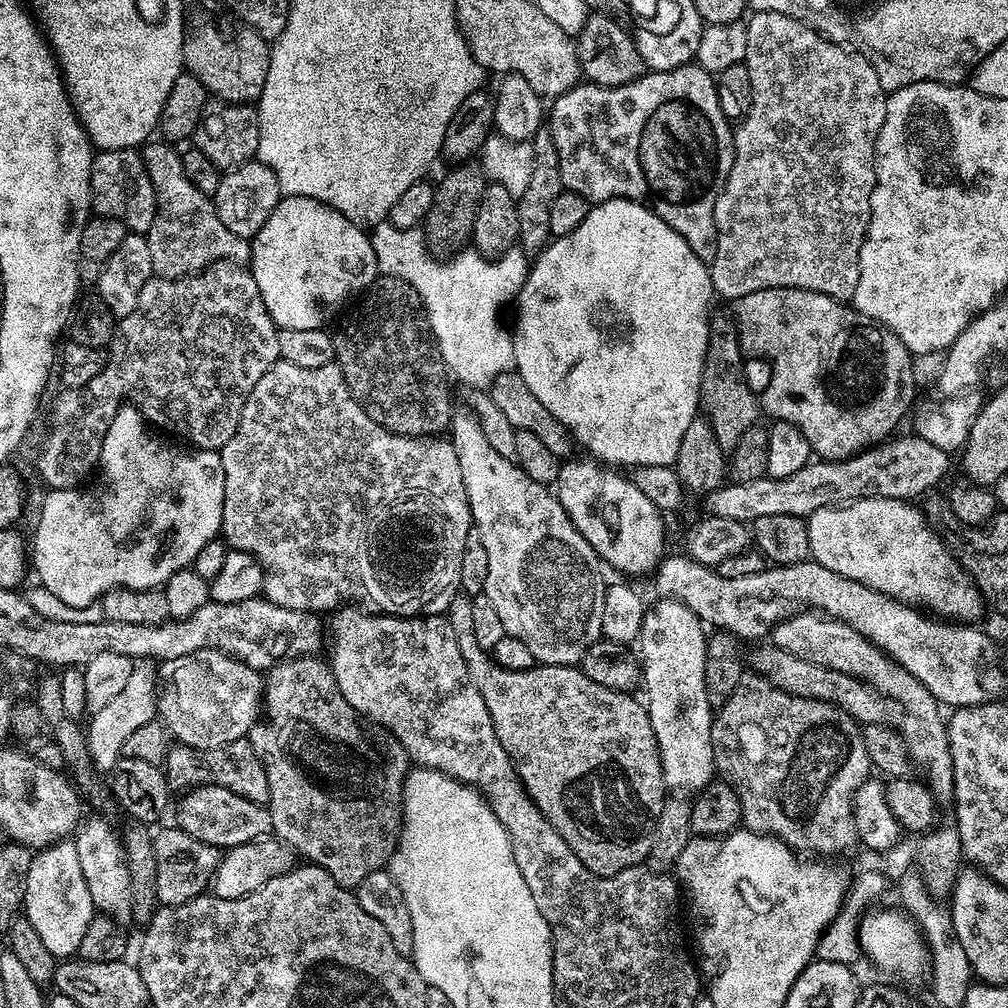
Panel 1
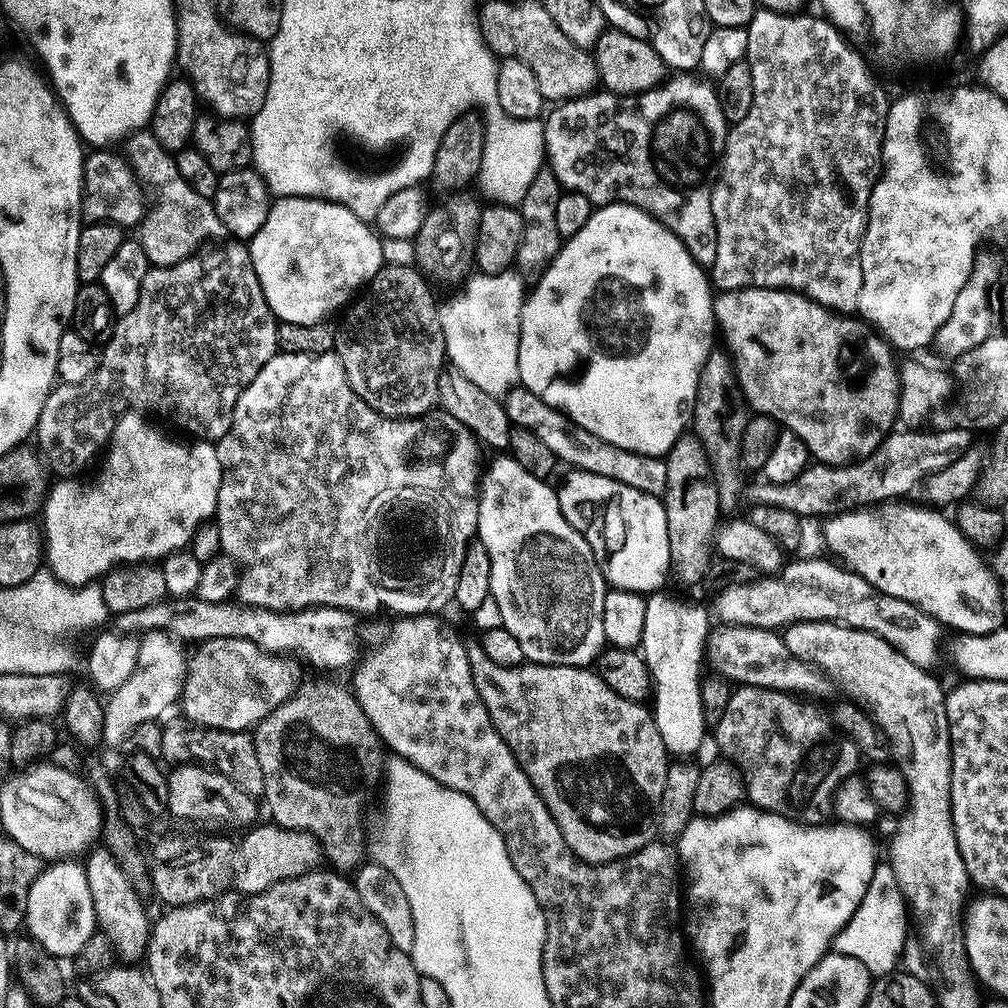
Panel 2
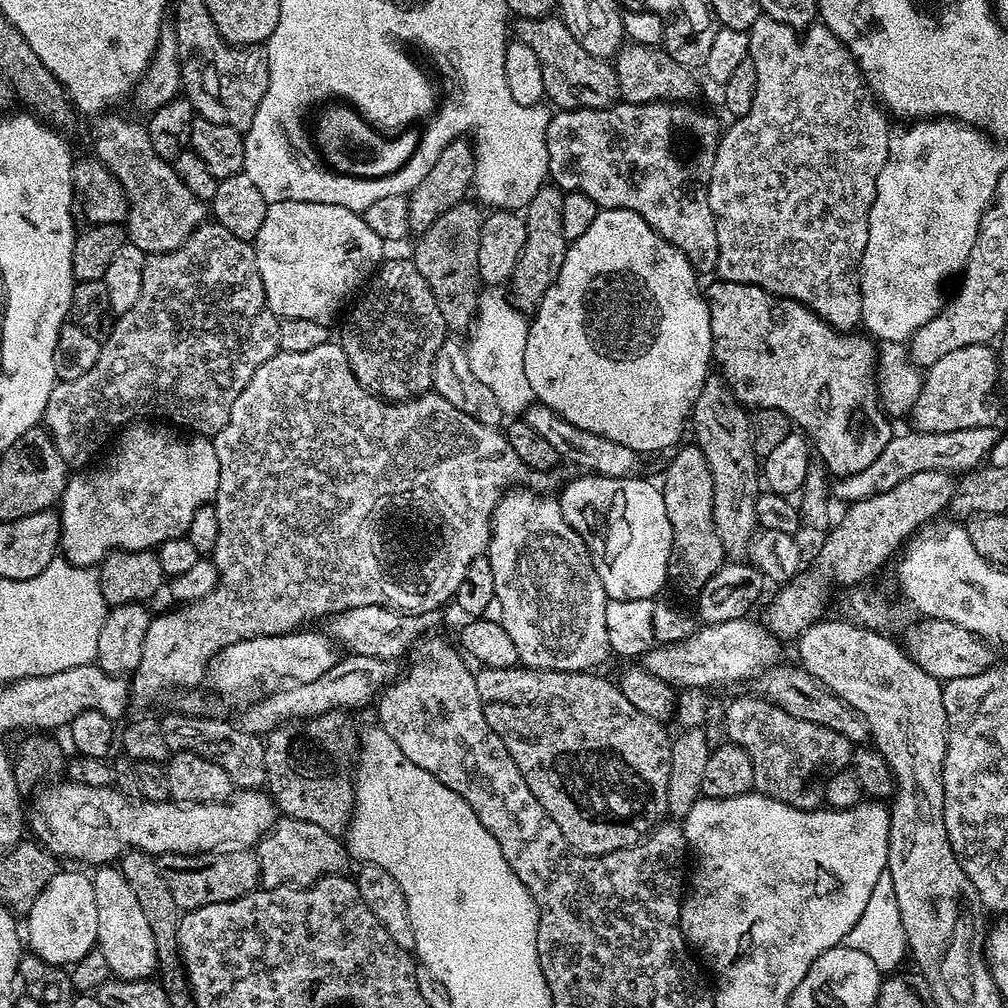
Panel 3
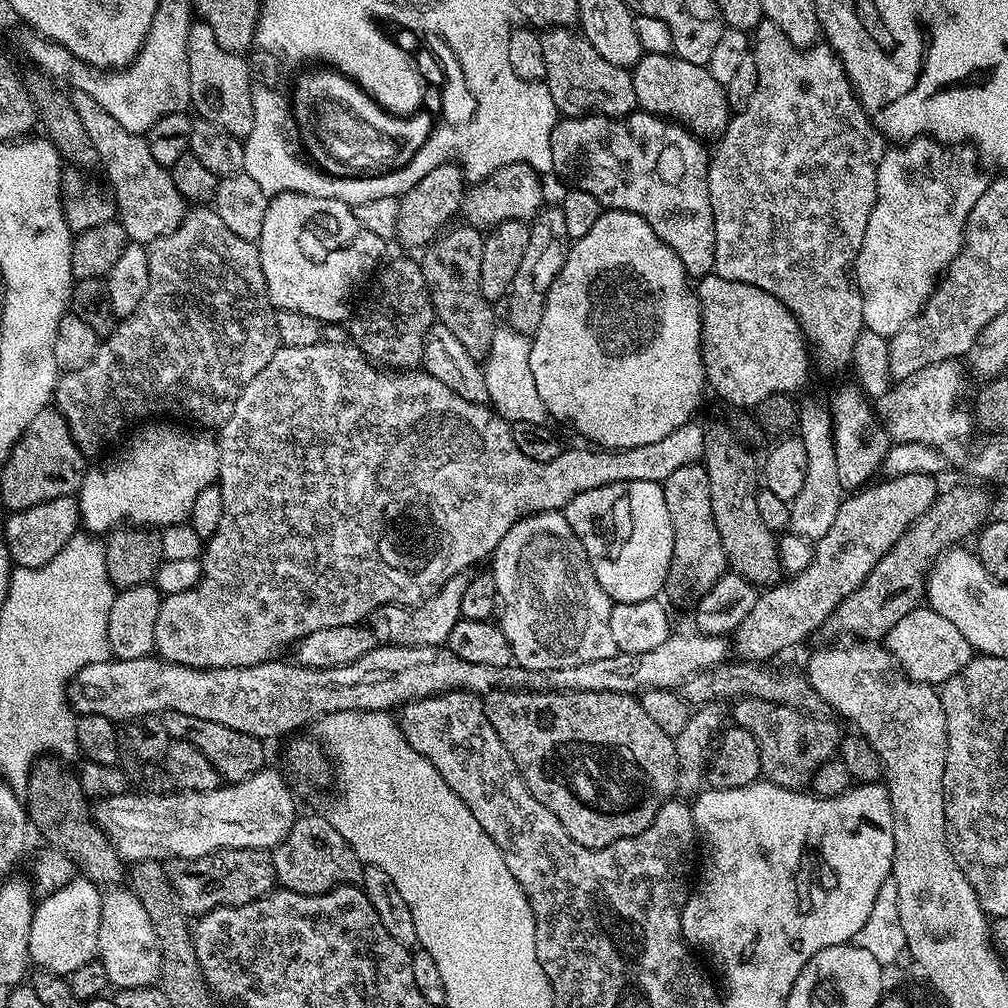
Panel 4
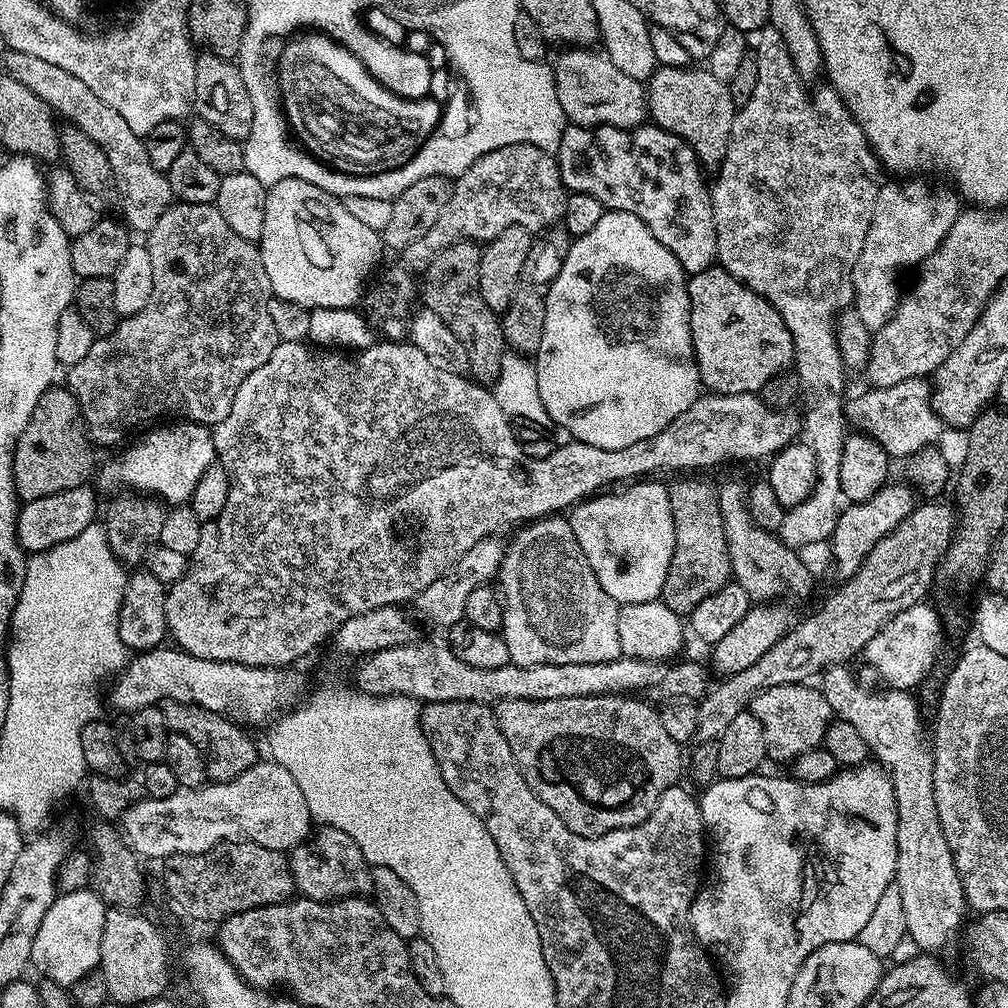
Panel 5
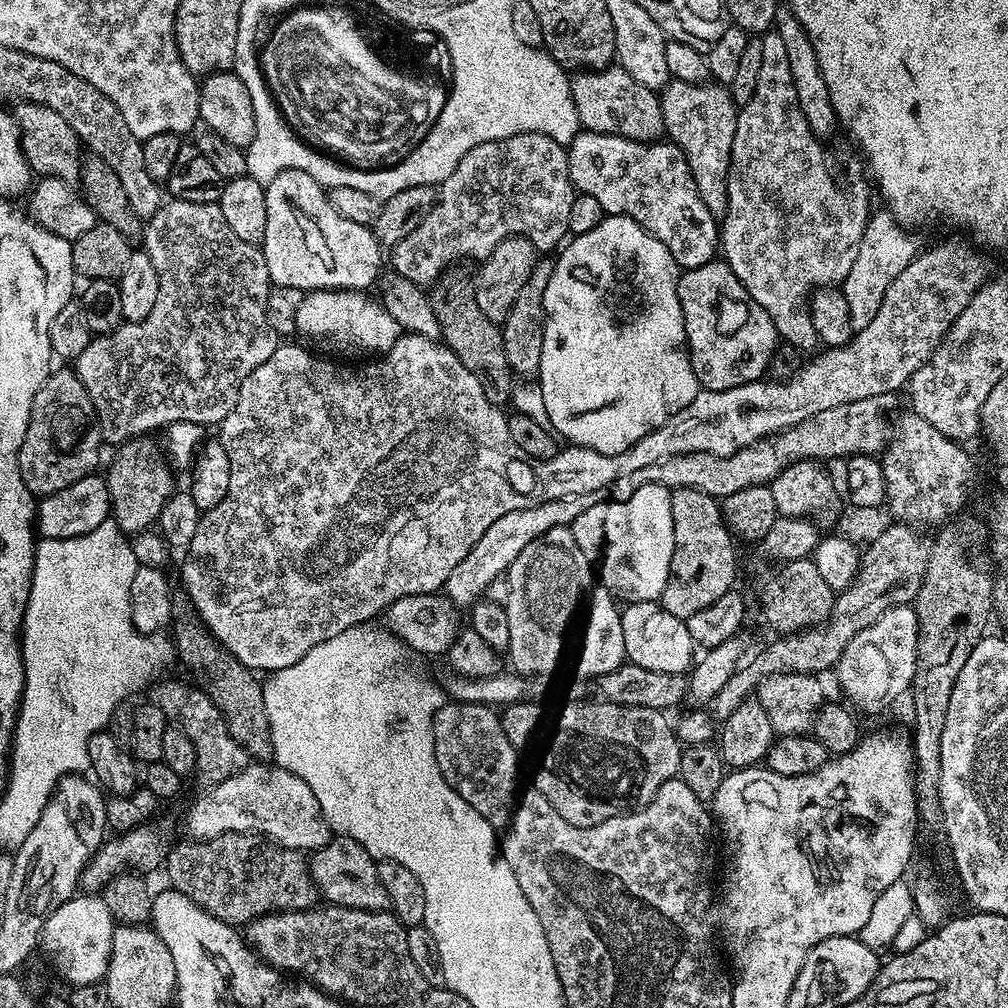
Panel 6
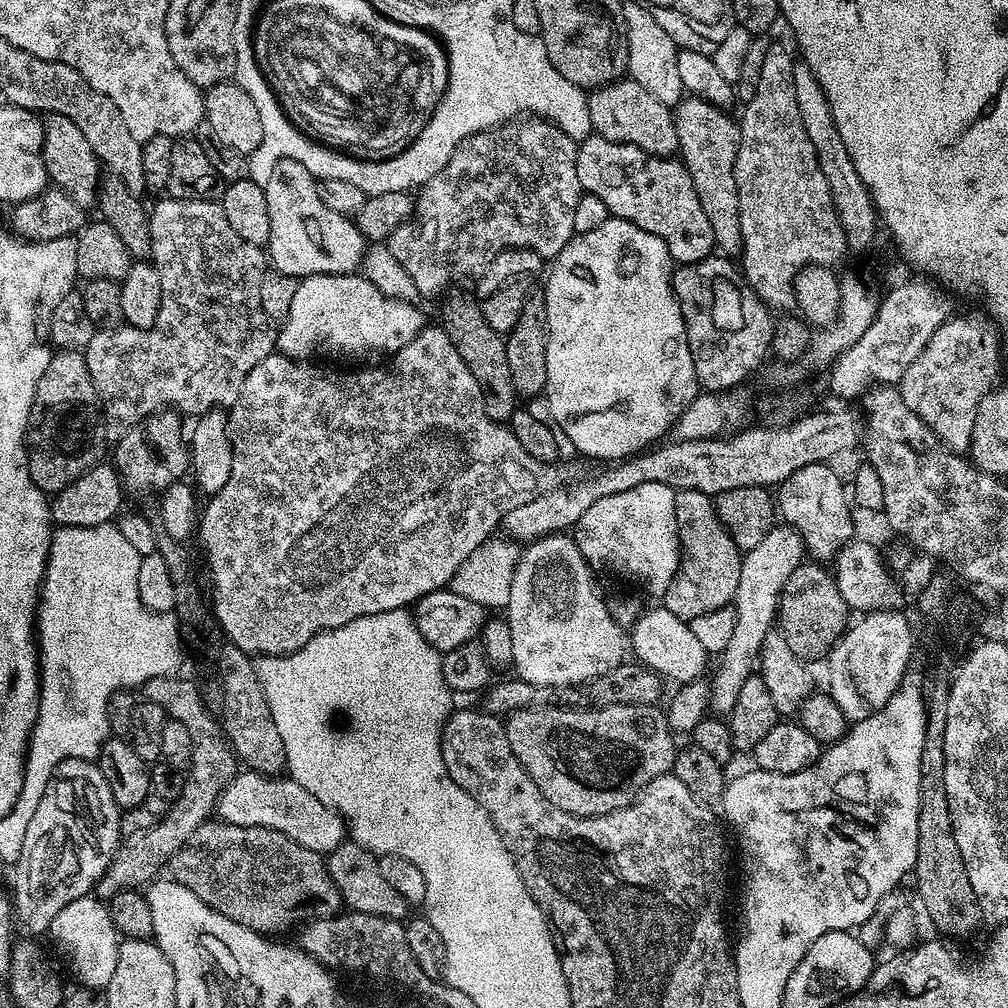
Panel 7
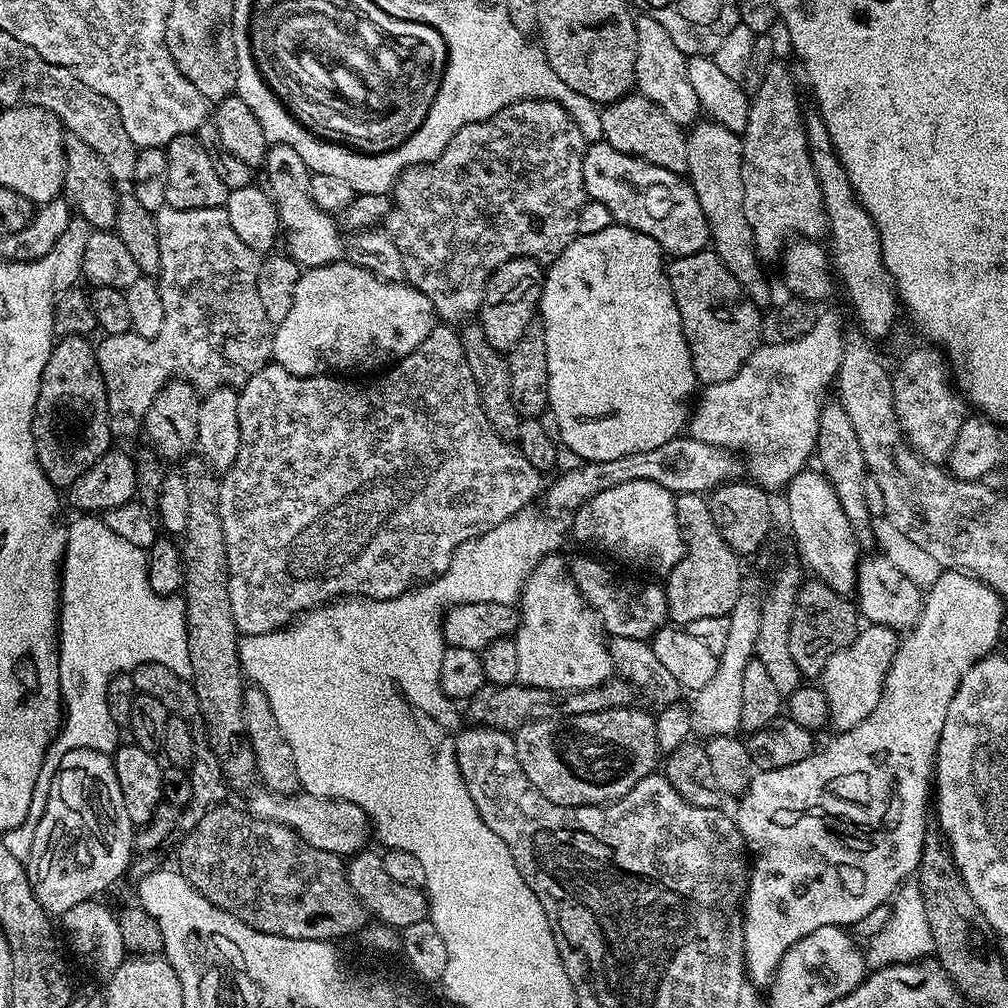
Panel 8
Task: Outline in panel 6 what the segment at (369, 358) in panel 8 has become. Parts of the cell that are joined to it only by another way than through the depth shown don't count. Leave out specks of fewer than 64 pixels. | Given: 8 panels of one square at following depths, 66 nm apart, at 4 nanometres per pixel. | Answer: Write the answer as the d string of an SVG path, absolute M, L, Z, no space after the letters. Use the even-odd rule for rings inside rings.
M320 288L316 292L310 292L304 295L302 298L302 306L298 306L298 326L296 327L297 333L302 337L305 336L309 340L307 343L311 345L313 349L319 350L324 354L336 354L332 352L376 352L372 354L383 354L389 352L390 349L394 346L394 342L401 336L402 329L400 326L400 321L395 320L387 310L385 310L383 303L379 299L373 298L371 300L368 297L369 293L364 290L349 290L347 288Z

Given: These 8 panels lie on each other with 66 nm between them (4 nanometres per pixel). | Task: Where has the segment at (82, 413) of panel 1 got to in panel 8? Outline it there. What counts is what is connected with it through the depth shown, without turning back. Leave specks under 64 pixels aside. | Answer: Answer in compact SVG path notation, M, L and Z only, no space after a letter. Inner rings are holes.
M165 206L155 213L156 229L158 230L158 251L162 254L162 266L158 277L161 285L180 284L180 372L179 379L190 382L197 393L207 394L215 388L239 389L258 370L262 370L265 364L272 360L272 334L274 325L266 318L266 310L262 310L262 302L258 299L258 270L261 257L238 234L234 234L234 226L230 226L230 218L223 207L203 208L202 210L178 210ZM134 331L117 336L104 336L101 344L95 345L96 361L102 374L102 382L106 386L106 402L108 403L108 425L113 437L132 436L141 431L144 416L150 410L154 398L165 388L168 381L173 379L172 348L164 338L147 340Z

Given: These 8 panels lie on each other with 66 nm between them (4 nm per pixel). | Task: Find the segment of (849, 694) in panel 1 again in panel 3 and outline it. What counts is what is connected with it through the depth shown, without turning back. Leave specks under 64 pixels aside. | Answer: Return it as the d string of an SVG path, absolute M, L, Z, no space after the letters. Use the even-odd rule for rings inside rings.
M734 618L730 622L718 622L717 624L704 624L697 627L691 635L685 637L679 643L669 643L665 646L653 646L644 653L642 657L642 667L650 674L654 674L658 678L662 678L667 684L679 686L681 684L684 688L708 688L711 684L736 684L739 680L755 681L757 677L765 672L766 669L774 667L776 664L781 663L782 656L780 656L780 648L782 648L781 641L777 640L772 632L768 631L761 623L752 621L752 618Z

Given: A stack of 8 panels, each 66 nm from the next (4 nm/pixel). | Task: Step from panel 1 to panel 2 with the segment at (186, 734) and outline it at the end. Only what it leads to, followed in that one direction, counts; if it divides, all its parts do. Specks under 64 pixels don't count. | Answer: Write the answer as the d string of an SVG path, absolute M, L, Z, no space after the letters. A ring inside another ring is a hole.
M214 638L195 645L196 653L186 660L184 687L178 701L184 707L185 721L205 730L248 732L264 720L279 704L289 699L301 683L299 659L288 654L265 652L254 642L240 638Z

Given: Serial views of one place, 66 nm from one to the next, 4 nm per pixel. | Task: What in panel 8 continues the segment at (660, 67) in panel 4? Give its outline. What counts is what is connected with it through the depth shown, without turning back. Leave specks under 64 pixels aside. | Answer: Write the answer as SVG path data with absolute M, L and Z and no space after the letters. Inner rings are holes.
M704 118L691 125L687 139L689 158L686 179L692 185L694 194L698 194L698 206L702 206L702 214L706 214L711 247L726 270L738 278L744 293L758 306L764 306L772 292L764 277L765 265L756 252L754 230L746 220L746 194L742 184L744 142L741 133L726 130L726 126Z

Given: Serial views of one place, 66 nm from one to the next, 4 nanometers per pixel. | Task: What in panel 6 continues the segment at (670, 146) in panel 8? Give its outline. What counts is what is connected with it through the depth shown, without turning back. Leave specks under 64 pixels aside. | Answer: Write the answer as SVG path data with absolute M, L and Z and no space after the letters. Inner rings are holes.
M609 66L599 70L580 70L571 77L572 97L578 110L581 129L611 136L625 136L634 141L657 141L664 131L659 95L655 89L635 81L626 70Z

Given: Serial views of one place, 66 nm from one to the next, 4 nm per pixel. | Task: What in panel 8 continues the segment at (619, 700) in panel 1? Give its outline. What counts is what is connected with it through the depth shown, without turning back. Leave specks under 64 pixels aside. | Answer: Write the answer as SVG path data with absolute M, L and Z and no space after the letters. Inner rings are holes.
M636 707L602 710L602 714L563 716L560 720L531 720L514 734L518 762L522 770L526 770L526 778L530 778L533 786L558 806L603 806L630 794L642 778L657 771L656 759L660 760L662 756L656 737L655 715Z

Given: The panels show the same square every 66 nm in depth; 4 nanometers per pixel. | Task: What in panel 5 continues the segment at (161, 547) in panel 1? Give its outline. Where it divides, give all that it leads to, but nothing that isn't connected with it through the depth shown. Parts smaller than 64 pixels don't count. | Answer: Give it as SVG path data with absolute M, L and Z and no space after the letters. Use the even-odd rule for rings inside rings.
M191 422L165 424L168 424L165 428L149 427L149 432L141 440L134 441L121 456L114 457L101 470L100 477L98 472L95 487L101 493L112 494L123 489L120 488L123 484L129 484L133 493L151 494L172 506L187 505L194 494L194 486L198 486L198 478L202 478L208 467L218 460L212 428Z

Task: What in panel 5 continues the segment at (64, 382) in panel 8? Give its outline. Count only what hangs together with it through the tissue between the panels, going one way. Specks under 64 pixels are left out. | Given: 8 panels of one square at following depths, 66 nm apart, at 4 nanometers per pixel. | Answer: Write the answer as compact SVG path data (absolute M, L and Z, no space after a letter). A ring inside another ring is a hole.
M53 386L38 398L26 430L18 438L12 452L12 473L16 495L21 501L46 498L46 494L58 494L58 490L70 490L85 483L93 475L92 451L74 394L67 387Z

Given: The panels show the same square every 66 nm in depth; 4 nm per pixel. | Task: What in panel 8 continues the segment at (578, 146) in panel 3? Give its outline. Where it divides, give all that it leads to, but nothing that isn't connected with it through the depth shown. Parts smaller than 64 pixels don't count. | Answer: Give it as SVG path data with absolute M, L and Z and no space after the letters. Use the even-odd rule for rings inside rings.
M592 142L584 149L582 178L587 199L602 202L602 206L610 209L615 223L654 238L654 242L658 242L660 249L669 257L689 256L695 252L705 251L709 247L706 214L702 214L702 206L698 206L698 194L694 194L692 185L681 173L671 172L662 166L654 166L642 157L622 154L622 150L614 150L614 146L609 144Z

